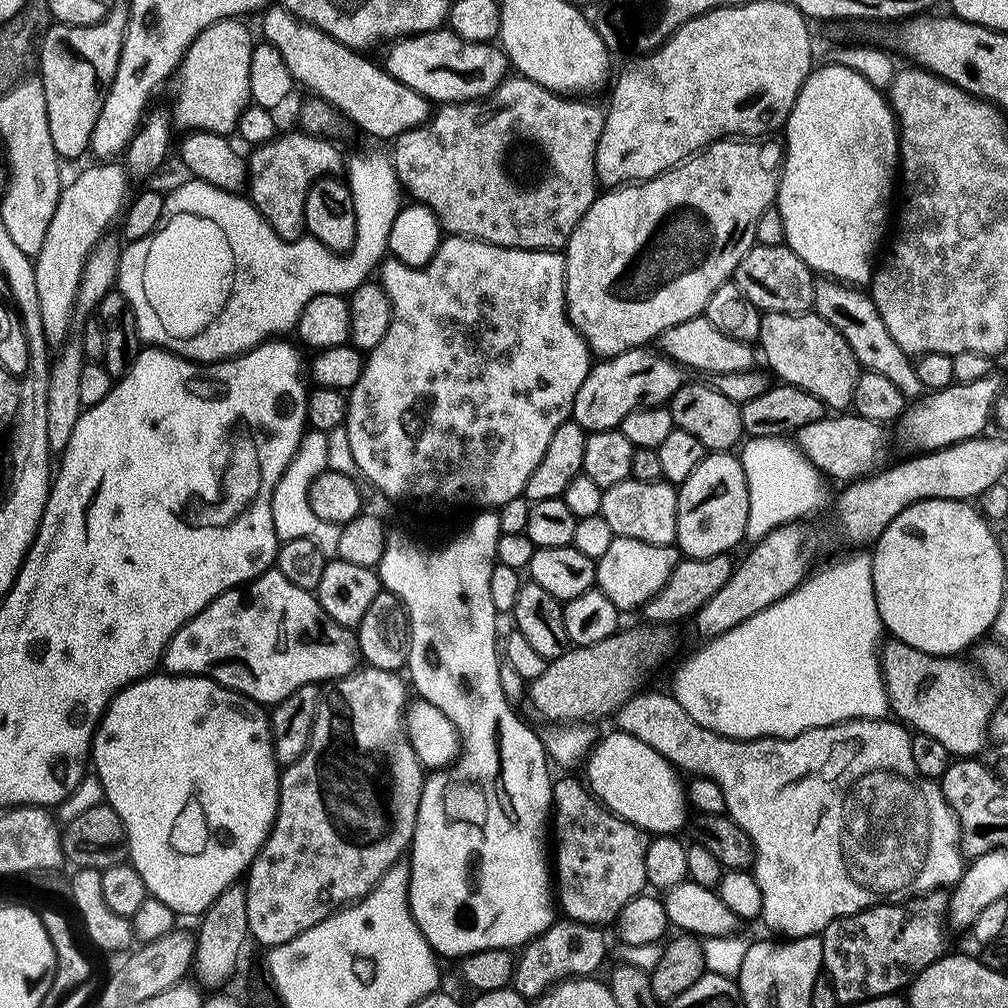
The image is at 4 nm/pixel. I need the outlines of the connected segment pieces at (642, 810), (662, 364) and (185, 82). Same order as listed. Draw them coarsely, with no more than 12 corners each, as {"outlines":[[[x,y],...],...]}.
{"outlines":[[[612,730],[583,768],[589,792],[643,832],[689,823],[681,773]],[[651,347],[593,363],[571,419],[610,432],[667,405],[682,368]],[[236,18],[196,35],[178,69],[177,129],[232,134],[254,39]]]}

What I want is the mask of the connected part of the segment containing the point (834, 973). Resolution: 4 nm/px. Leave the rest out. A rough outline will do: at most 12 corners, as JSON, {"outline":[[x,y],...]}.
{"outline":[[944,890],[827,924],[837,1005],[899,993],[945,955]]}

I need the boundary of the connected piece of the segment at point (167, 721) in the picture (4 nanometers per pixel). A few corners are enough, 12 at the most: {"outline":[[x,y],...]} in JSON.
{"outline":[[149,674],[90,764],[132,867],[207,912],[276,821],[265,705]]}

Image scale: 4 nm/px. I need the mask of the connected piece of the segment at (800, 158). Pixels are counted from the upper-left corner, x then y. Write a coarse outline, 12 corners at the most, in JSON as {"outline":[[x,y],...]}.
{"outline":[[809,72],[774,201],[813,273],[871,281],[898,184],[888,97]]}

